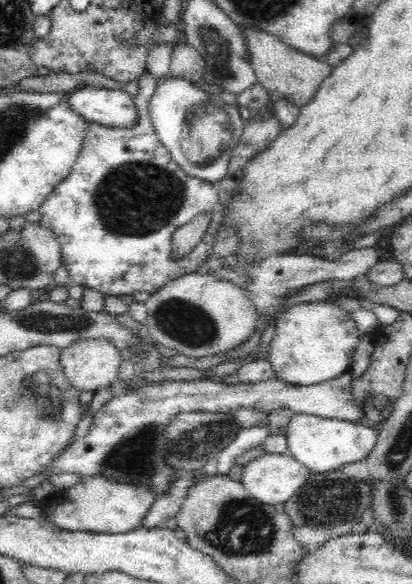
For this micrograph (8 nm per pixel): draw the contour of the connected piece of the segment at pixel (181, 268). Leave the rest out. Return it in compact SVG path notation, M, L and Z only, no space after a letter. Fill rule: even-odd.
M141 74L136 82L137 92L132 99L137 109L133 126L103 126L86 122L86 134L69 174L51 190L43 205L39 206L40 223L51 229L61 245L62 263L68 268L72 285L94 288L104 295L123 296L133 292L153 294L167 282L184 274L191 274L205 264L219 224L223 221L224 205L220 201L217 184L187 174L159 141L149 118L148 105L155 91L155 77ZM209 213L211 220L199 244L185 256L172 256L173 233L191 222L197 215Z

